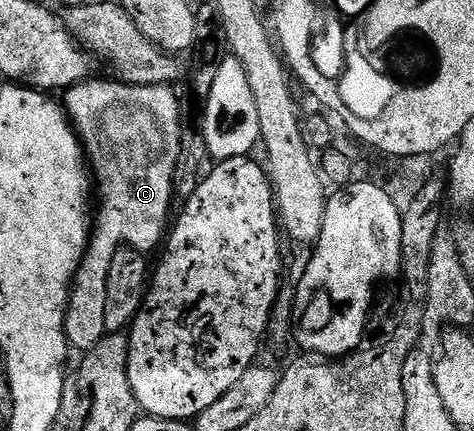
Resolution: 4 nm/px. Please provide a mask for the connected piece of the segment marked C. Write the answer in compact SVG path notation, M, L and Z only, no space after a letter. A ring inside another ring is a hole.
M91 78L82 84L65 89L64 107L66 115L74 125L81 140L96 185L96 223L90 234L90 245L78 264L78 273L70 290L70 306L66 310L66 342L78 354L92 350L107 335L104 326L104 302L108 290L108 266L112 266L112 254L120 247L135 248L143 254L163 241L171 219L173 175L176 171L177 155L180 154L182 132L182 105L179 93L164 84L124 84L117 79L97 80Z

